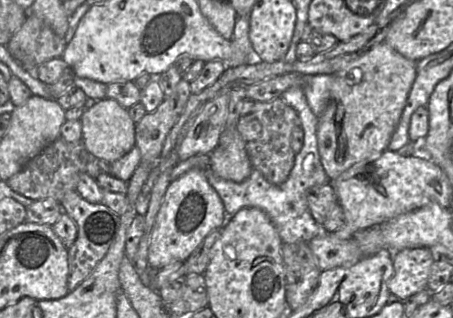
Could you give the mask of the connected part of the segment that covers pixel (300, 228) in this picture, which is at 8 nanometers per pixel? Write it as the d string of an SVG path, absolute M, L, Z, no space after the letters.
M292 86L281 96L282 100L297 112L300 126L304 131L302 149L295 154L294 166L285 182L274 185L266 181L260 171L253 169L251 174L242 182L222 179L214 174L211 167L204 170L206 178L217 192L224 205L223 224L226 225L231 216L245 207L255 207L267 214L283 243L294 244L299 241L310 242L324 232L313 218L308 202L307 190L314 186L323 185L329 181L321 164L317 143L318 117L308 105L302 86Z

